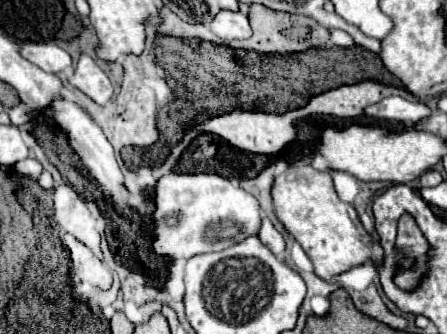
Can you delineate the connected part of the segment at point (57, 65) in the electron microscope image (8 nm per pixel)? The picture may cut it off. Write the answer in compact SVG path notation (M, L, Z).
M55 40L47 42L23 42L21 44L21 54L39 66L45 72L51 72L58 76L63 70L75 70L76 64L71 63L71 56L61 48Z

